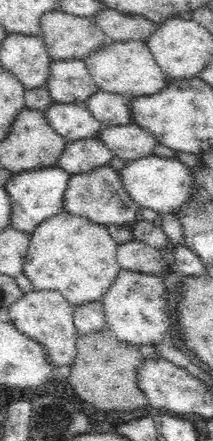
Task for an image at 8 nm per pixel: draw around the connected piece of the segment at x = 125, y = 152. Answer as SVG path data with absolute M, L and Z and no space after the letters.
M135 124L105 126L101 128L96 138L109 148L114 157L127 161L154 154L153 148L158 143L149 130Z

